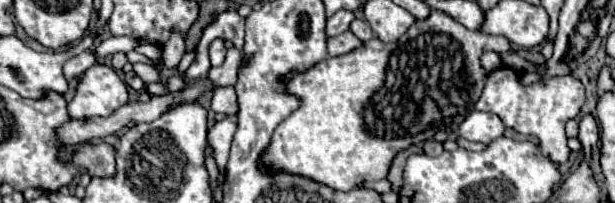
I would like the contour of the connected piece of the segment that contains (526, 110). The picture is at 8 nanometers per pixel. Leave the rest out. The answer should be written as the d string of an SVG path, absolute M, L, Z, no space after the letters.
M498 67L488 73L488 81L484 85L484 91L480 99L476 101L476 111L490 111L496 113L506 127L512 127L514 131L522 135L534 135L540 141L542 155L548 157L554 163L566 163L570 149L566 145L566 133L564 125L566 121L574 119L586 101L584 85L580 79L572 75L562 77L550 77L544 81L536 81L530 85L520 83L520 73L512 67Z

